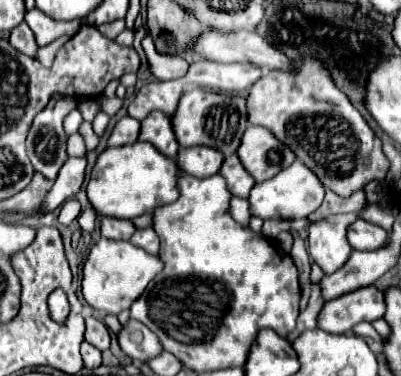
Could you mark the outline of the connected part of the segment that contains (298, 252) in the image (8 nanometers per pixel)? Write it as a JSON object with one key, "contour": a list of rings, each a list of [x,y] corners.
{"contour":[[[292,232],[292,234],[294,234],[294,246],[290,250],[290,258],[294,260],[294,264],[296,264],[298,272],[300,272],[300,288],[302,288],[300,310],[304,310],[306,304],[308,304],[308,298],[310,298],[310,286],[312,286],[312,282],[310,282],[310,256],[306,252],[304,240],[298,238],[296,232]]]}

